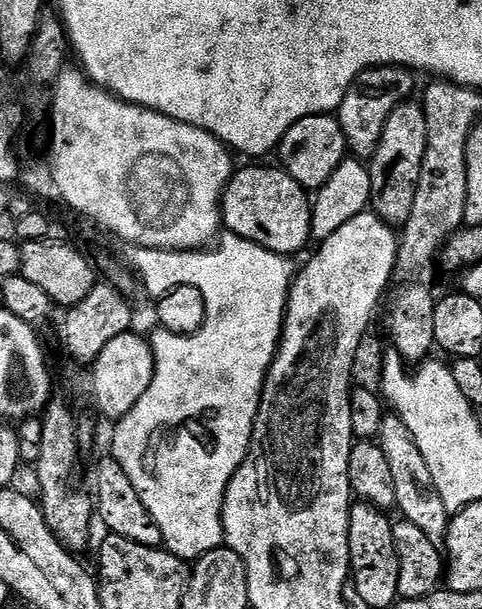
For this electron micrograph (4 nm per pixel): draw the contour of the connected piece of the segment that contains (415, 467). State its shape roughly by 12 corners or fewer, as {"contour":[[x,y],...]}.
{"contour":[[384,414],[377,442],[395,507],[442,540],[449,512],[413,433]]}

